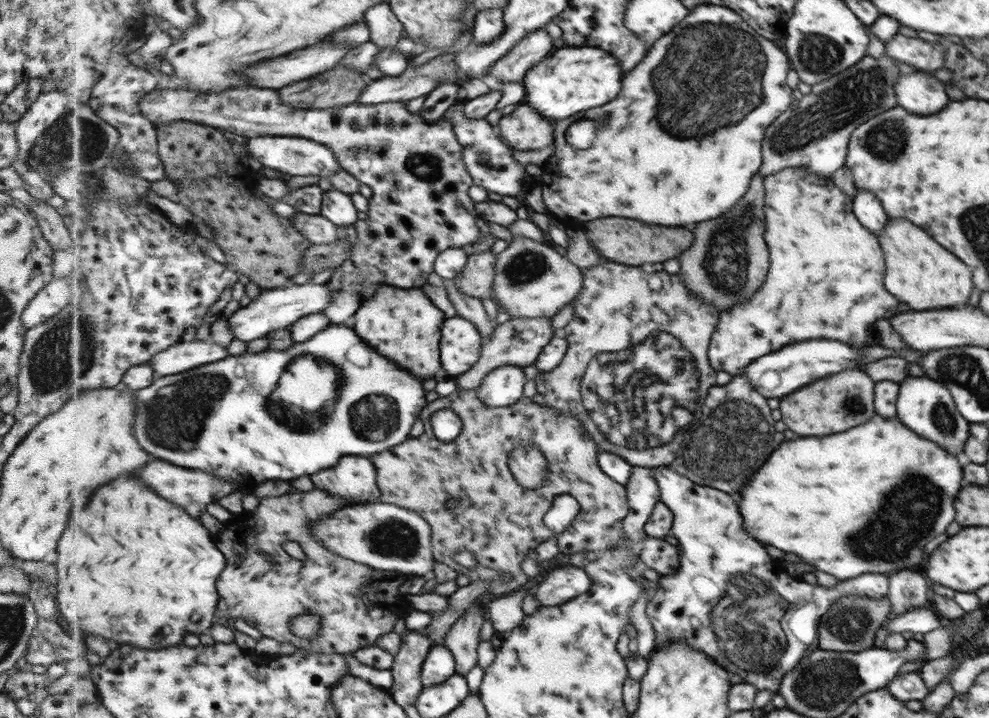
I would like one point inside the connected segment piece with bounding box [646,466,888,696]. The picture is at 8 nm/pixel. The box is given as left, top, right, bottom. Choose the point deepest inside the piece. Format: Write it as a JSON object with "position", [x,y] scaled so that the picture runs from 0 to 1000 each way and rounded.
{"position":[737,834]}

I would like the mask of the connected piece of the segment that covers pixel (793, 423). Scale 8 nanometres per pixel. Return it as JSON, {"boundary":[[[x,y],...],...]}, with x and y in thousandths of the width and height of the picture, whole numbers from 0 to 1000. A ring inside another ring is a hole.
{"boundary":[[[850,515],[848,521],[820,532],[818,538],[812,538],[812,543],[804,543],[804,549],[788,557],[790,588],[808,607],[836,607],[852,602],[877,588],[883,579],[883,571],[883,529],[871,515]],[[808,560],[816,579],[808,579]],[[826,574],[836,579],[824,579]]]}

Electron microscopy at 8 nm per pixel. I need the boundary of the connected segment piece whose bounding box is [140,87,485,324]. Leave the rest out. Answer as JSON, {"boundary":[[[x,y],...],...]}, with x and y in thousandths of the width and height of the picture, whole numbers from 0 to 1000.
{"boundary":[[[250,121],[222,130],[200,130],[189,124],[157,124],[142,142],[143,153],[157,175],[181,166],[205,171],[235,182],[249,192],[262,188],[294,188],[317,194],[333,203],[351,240],[376,263],[369,306],[361,306],[361,340],[357,355],[339,375],[333,390],[338,405],[336,425],[328,432],[337,451],[347,451],[365,429],[366,405],[377,396],[391,396],[407,403],[425,403],[432,396],[444,354],[456,345],[472,345],[487,336],[482,315],[480,281],[472,270],[479,248],[469,224],[469,206],[459,180],[459,170],[450,159],[439,171],[431,170],[423,157],[414,156],[412,141],[369,146],[363,142],[329,153],[290,148],[282,127],[276,123]]]}

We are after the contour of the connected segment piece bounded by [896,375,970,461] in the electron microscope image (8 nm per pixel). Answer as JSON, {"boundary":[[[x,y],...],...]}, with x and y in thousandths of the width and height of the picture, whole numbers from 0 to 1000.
{"boundary":[[[916,524],[913,532],[908,535],[906,581],[909,584],[909,588],[925,600],[925,604],[928,604],[929,609],[946,616],[959,631],[974,642],[973,627],[976,624],[977,610],[980,609],[981,589],[969,575],[961,545],[956,543],[951,535],[935,526],[935,524]]]}

